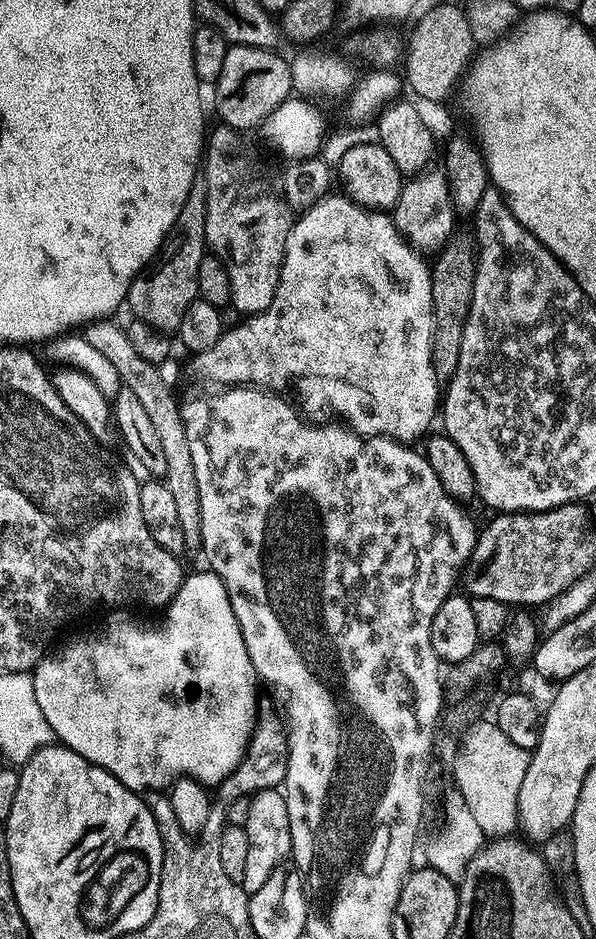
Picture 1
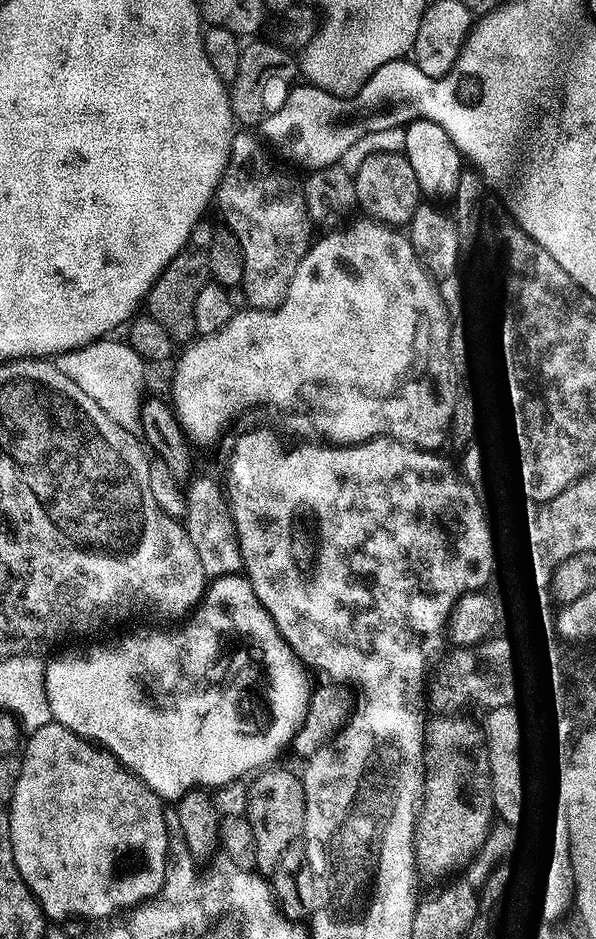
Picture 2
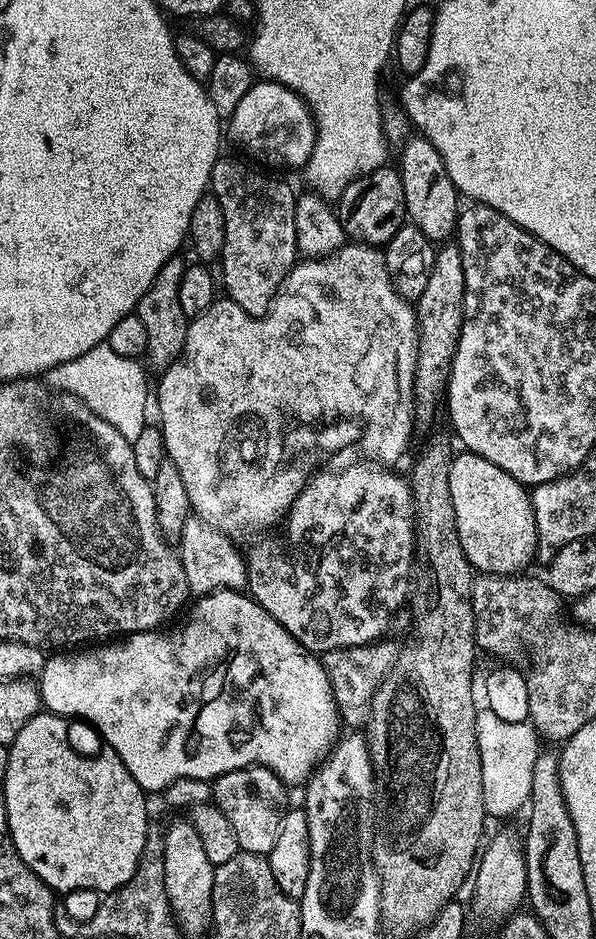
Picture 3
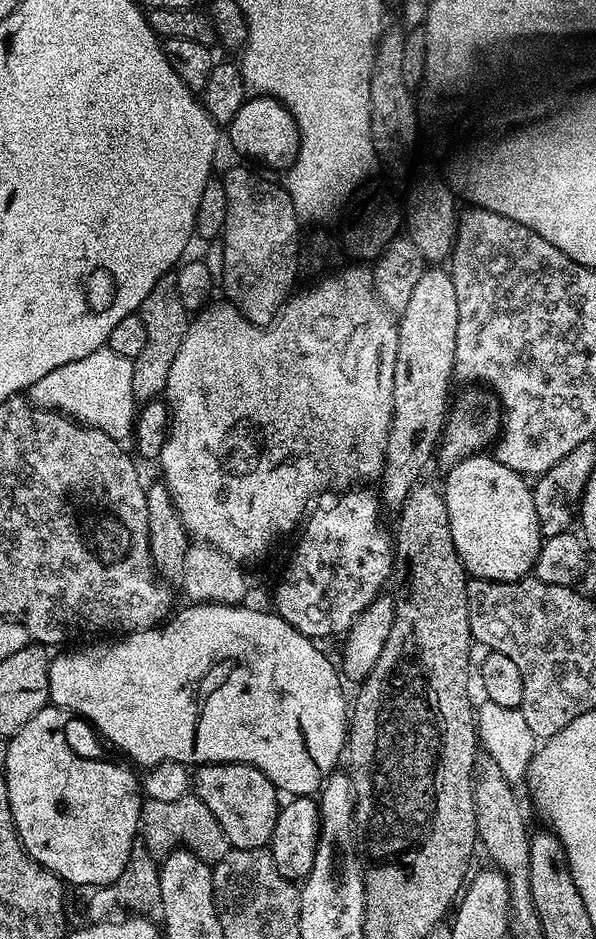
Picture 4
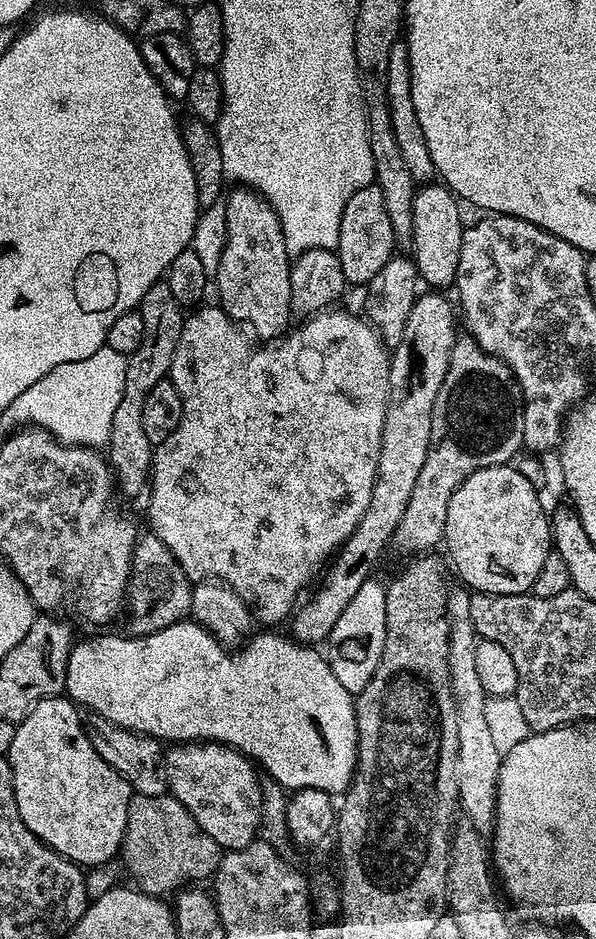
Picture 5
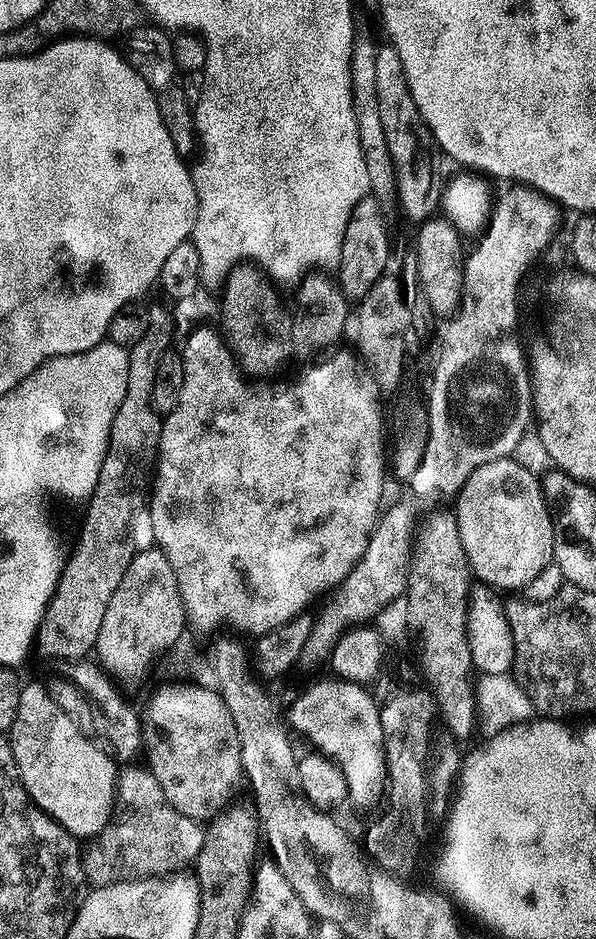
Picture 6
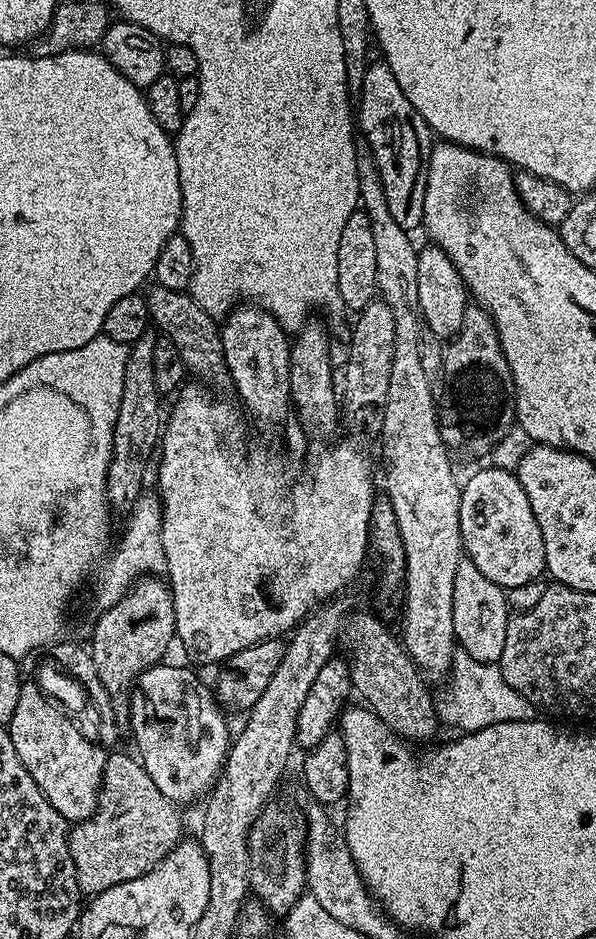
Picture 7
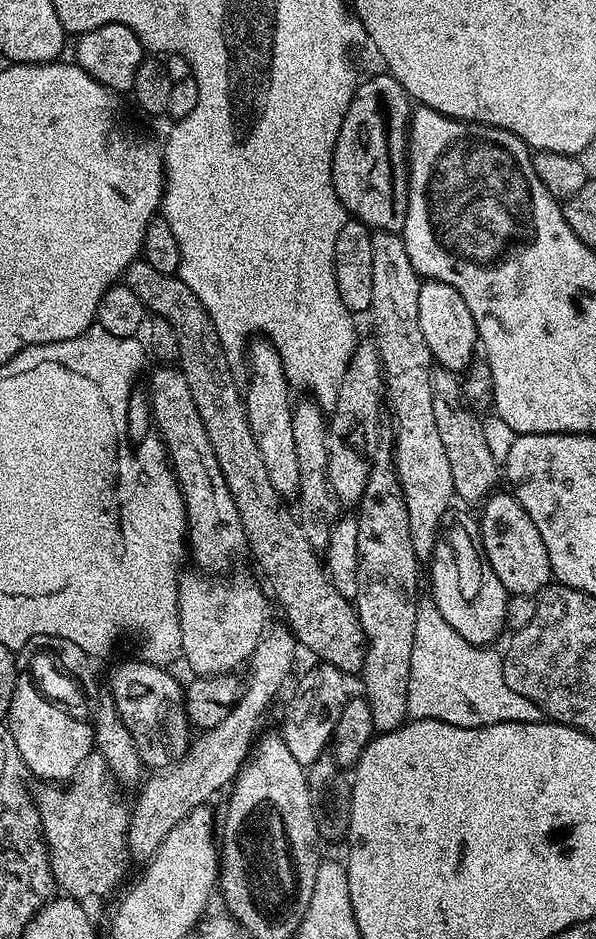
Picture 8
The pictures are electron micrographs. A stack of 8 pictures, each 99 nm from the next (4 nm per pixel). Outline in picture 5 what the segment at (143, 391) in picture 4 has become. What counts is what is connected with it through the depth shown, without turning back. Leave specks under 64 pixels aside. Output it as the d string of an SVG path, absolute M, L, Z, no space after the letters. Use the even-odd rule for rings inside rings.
M167 282L150 286L140 300L138 310L142 314L142 322L146 322L146 334L142 334L142 346L138 346L138 350L128 357L124 397L122 402L118 402L118 410L114 410L114 422L110 426L110 438L106 445L106 459L112 466L115 487L119 491L121 488L128 496L135 492L143 493L150 480L154 445L146 438L142 426L142 406L150 390L171 373L174 350L178 350L178 338L186 319L185 313L180 313L183 312L182 305L174 298Z

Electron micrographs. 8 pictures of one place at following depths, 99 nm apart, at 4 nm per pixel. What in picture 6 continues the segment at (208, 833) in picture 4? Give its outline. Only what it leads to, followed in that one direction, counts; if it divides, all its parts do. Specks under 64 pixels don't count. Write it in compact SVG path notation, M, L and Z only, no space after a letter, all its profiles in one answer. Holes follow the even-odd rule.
M134 767L119 769L112 817L82 852L84 879L97 888L127 880L148 880L151 876L171 876L177 869L187 869L202 850L205 829L170 806L151 772Z

